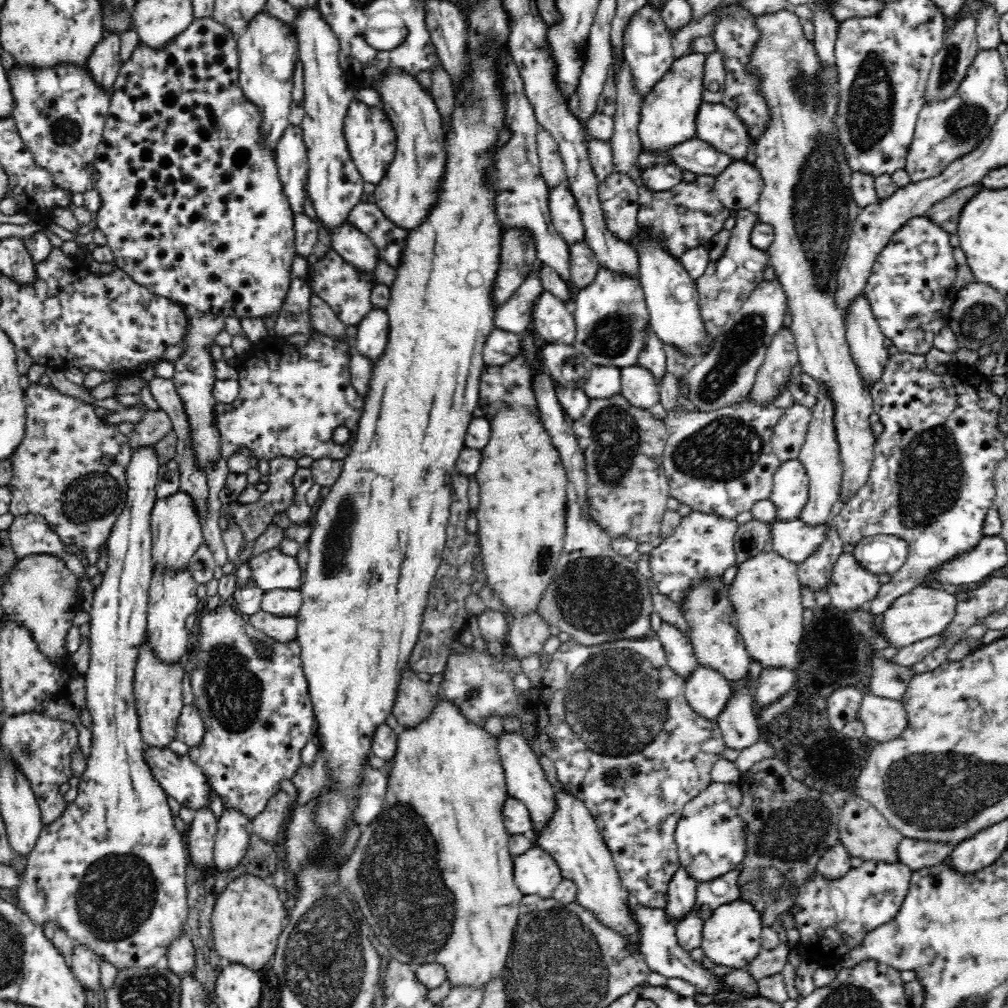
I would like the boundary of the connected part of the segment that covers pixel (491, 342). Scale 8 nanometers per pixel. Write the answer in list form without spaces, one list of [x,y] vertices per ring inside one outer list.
[[[496,326],[492,329],[483,347],[483,361],[488,366],[502,366],[521,350],[525,334],[510,333]]]

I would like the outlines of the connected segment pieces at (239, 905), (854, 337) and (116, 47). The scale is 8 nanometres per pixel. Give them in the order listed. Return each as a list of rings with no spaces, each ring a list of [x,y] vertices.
[[[245,874],[233,879],[218,895],[211,916],[213,926],[214,949],[226,964],[242,964],[247,969],[264,972],[264,966],[270,964],[275,954],[278,938],[282,932],[288,911],[275,886],[270,886],[262,877]]]
[[[864,294],[858,295],[857,300],[850,305],[845,330],[852,361],[858,367],[864,384],[870,388],[882,376],[889,354],[884,346],[886,338],[882,335]]]
[[[110,33],[94,47],[88,59],[88,73],[102,91],[113,86],[120,72],[120,47],[120,37],[116,33]]]

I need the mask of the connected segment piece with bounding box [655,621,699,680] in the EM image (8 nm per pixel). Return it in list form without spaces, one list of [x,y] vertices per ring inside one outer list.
[[[665,621],[658,634],[655,635],[663,644],[668,667],[681,679],[686,680],[690,676],[694,676],[699,664],[691,640]]]

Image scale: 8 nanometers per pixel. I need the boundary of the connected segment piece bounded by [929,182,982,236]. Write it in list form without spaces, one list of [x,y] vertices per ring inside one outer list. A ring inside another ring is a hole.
[[[970,184],[964,188],[958,188],[951,196],[939,200],[930,210],[930,221],[940,226],[942,230],[948,232],[951,236],[958,234],[958,224],[962,210],[970,199],[974,198],[978,191],[981,191],[982,184]]]

